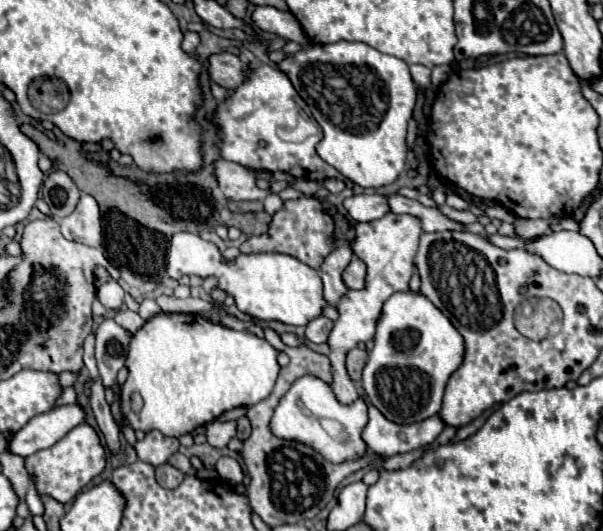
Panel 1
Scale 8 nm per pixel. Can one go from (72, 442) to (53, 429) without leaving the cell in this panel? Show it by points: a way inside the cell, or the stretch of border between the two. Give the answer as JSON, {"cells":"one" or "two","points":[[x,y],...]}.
{"cells":"two","points":[[25,459],[40,450],[51,448],[68,434],[72,428],[85,423]]}

